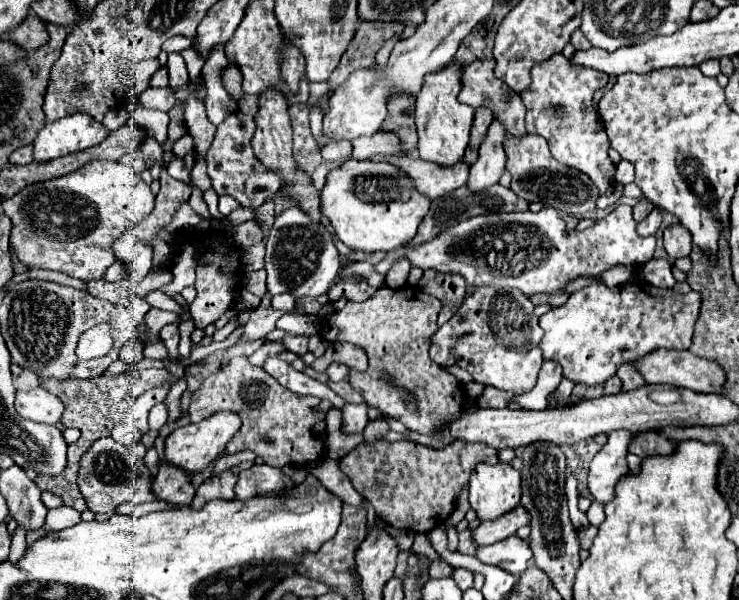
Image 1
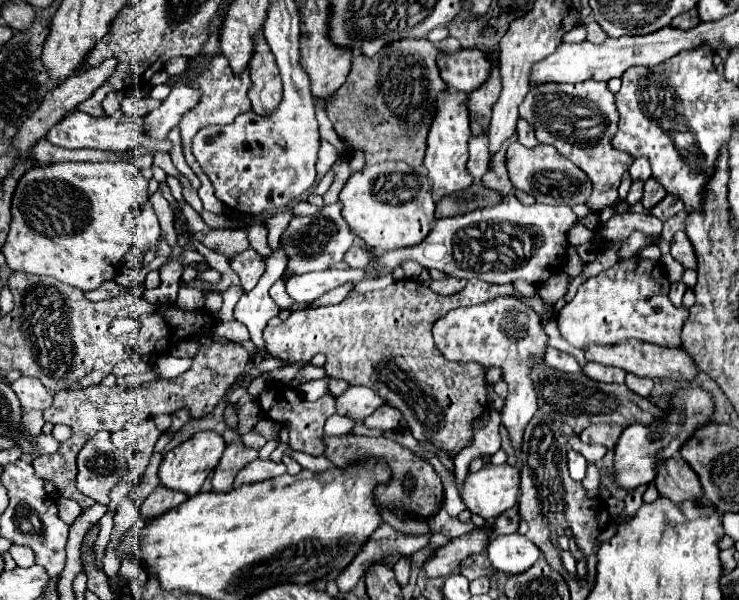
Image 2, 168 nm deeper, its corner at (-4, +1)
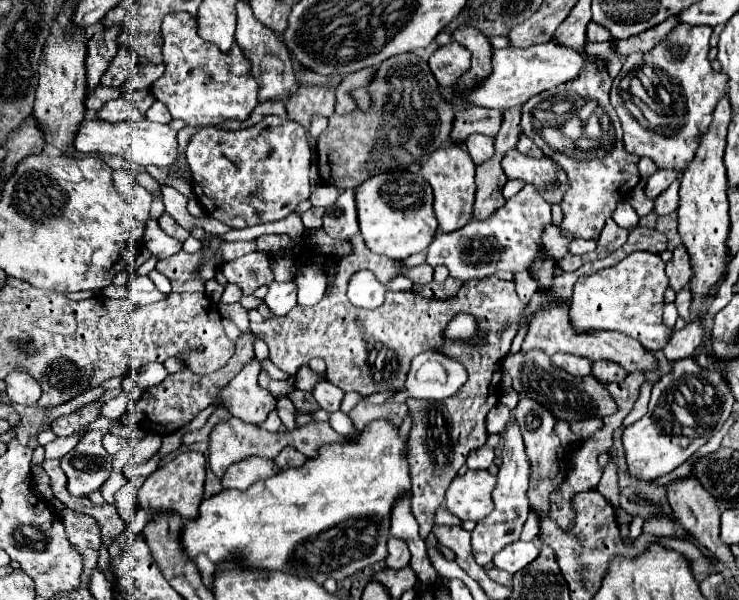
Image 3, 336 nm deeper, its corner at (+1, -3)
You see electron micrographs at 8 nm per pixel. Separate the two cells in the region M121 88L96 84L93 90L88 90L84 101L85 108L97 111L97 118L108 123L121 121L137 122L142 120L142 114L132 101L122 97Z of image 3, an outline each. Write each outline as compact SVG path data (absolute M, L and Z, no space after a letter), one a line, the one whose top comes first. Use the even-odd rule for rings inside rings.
M98 83L93 90L88 90L84 101L85 108L99 111L101 106L105 105L107 101L122 97L121 92L121 88L119 87L106 86Z
M124 97L107 101L96 113L96 119L107 121L108 123L118 123L121 121L137 122L142 120L142 114L136 105Z

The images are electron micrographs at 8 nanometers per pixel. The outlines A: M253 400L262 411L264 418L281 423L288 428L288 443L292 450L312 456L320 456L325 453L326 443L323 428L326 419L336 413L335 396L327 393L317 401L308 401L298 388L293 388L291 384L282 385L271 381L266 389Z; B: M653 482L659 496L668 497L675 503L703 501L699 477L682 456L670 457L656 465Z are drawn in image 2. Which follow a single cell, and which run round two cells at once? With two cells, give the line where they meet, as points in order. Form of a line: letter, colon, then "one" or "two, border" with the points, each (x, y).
A: one
B: one

